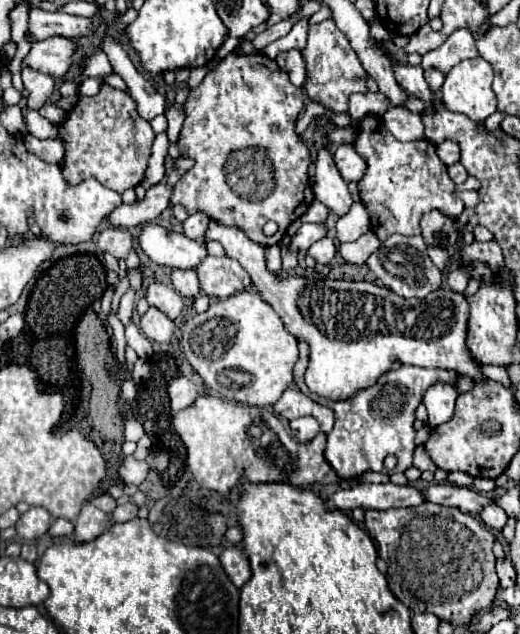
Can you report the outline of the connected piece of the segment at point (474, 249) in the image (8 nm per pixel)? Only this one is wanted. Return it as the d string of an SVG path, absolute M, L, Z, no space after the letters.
M491 240L491 242L473 242L473 244L465 246L463 262L473 262L473 260L487 262L491 266L491 270L495 270L495 272L503 266L503 254L501 254L501 248L495 240Z

